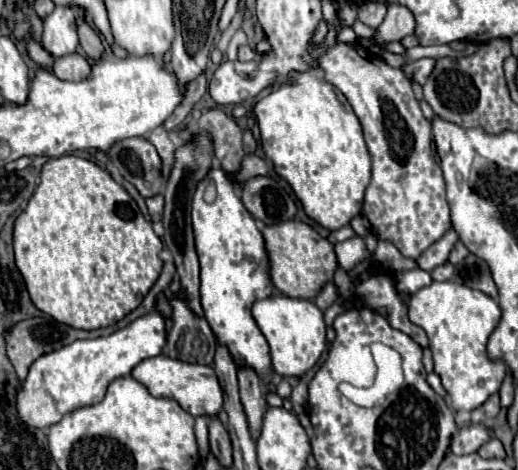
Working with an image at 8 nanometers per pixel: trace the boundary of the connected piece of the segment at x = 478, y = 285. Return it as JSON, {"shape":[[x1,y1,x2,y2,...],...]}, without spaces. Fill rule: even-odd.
{"shape":[[468,255,462,263,458,263,454,267,454,275,452,275,452,281,456,283,462,283,470,289,478,289,486,295,490,295,494,301,498,301,498,291,496,291,496,285,492,281,492,275,490,275,490,269,488,265,478,259,476,255]]}

